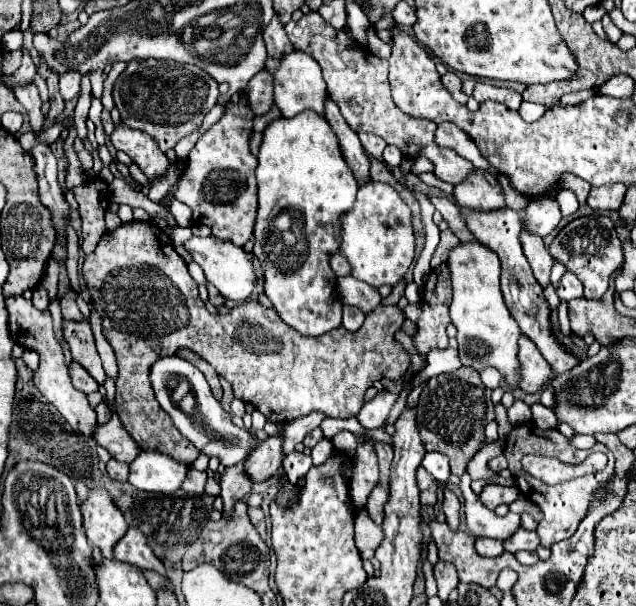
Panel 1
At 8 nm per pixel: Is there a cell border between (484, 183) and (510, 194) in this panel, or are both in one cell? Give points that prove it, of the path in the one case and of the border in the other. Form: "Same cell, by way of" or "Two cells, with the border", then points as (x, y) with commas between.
Two cells, with the border (497, 178), (497, 182), (500, 182), (506, 205)

